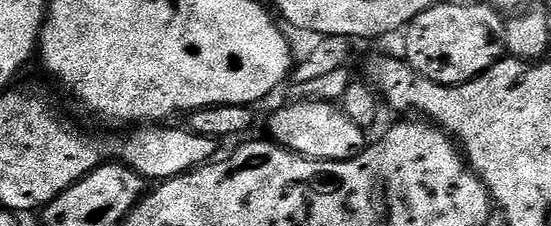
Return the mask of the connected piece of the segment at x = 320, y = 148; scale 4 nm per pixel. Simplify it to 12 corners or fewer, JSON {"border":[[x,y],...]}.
{"border":[[335,102],[274,112],[269,135],[287,151],[346,161],[366,146]]}

